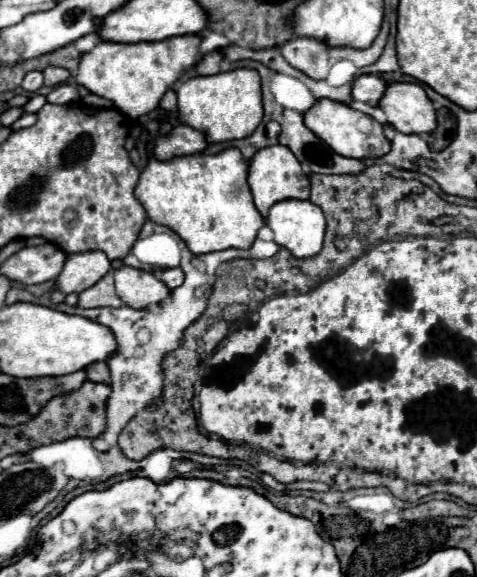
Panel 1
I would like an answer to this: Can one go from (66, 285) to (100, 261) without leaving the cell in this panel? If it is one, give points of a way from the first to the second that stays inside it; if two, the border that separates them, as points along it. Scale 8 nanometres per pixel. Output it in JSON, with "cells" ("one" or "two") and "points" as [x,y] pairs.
{"cells":"one","points":[[82,271]]}

